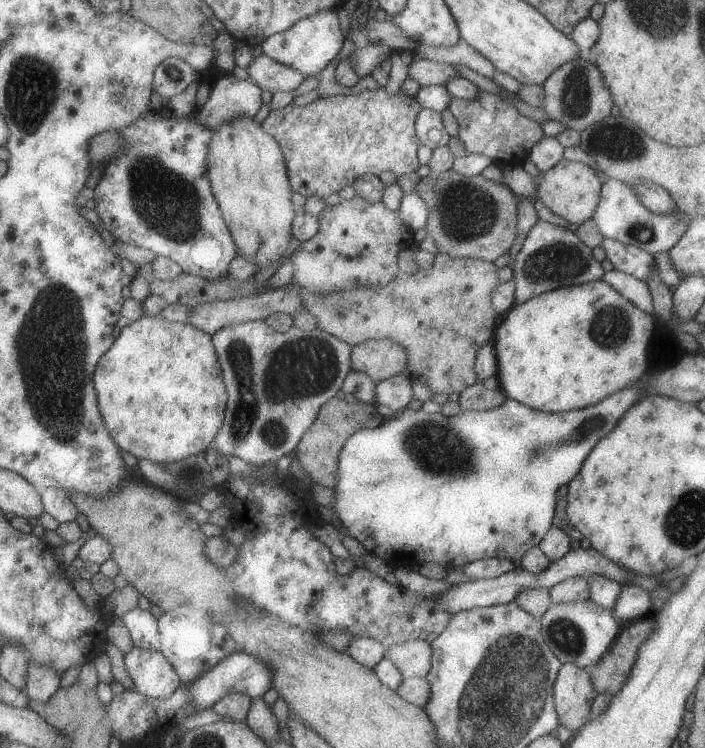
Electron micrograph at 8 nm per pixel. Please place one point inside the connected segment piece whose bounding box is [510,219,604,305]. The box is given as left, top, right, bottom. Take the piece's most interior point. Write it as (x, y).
(551, 256)

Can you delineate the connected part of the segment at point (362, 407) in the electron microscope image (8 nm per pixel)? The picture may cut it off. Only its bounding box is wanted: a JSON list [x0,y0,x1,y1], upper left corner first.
[296,397,387,488]

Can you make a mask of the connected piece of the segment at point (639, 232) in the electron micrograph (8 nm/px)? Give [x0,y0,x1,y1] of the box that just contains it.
[590,178,688,255]

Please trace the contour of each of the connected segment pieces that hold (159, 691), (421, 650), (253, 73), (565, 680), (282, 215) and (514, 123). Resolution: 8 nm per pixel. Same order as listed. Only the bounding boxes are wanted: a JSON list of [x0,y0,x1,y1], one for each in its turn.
[[123,646,183,698],[387,639,434,678],[246,53,306,93],[552,663,595,732],[209,118,297,270],[449,90,543,164]]

